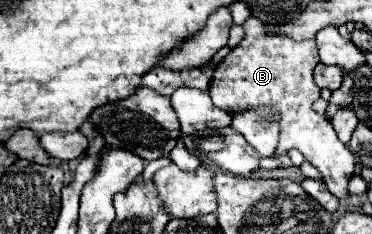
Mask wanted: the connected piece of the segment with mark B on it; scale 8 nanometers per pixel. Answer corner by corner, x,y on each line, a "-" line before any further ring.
254,17
244,23
244,31
246,37
240,41
240,45
232,49
214,69
214,77
210,81
210,97
214,105
234,113
262,105
276,107
282,115
282,131
276,155
298,149
308,163
318,167
334,197
348,197
348,181
356,169
354,153
338,141
330,121
312,109
312,103
320,97
320,87
312,79
312,71
318,65
316,41
294,41
290,37
270,35
266,33
264,23
256,21

